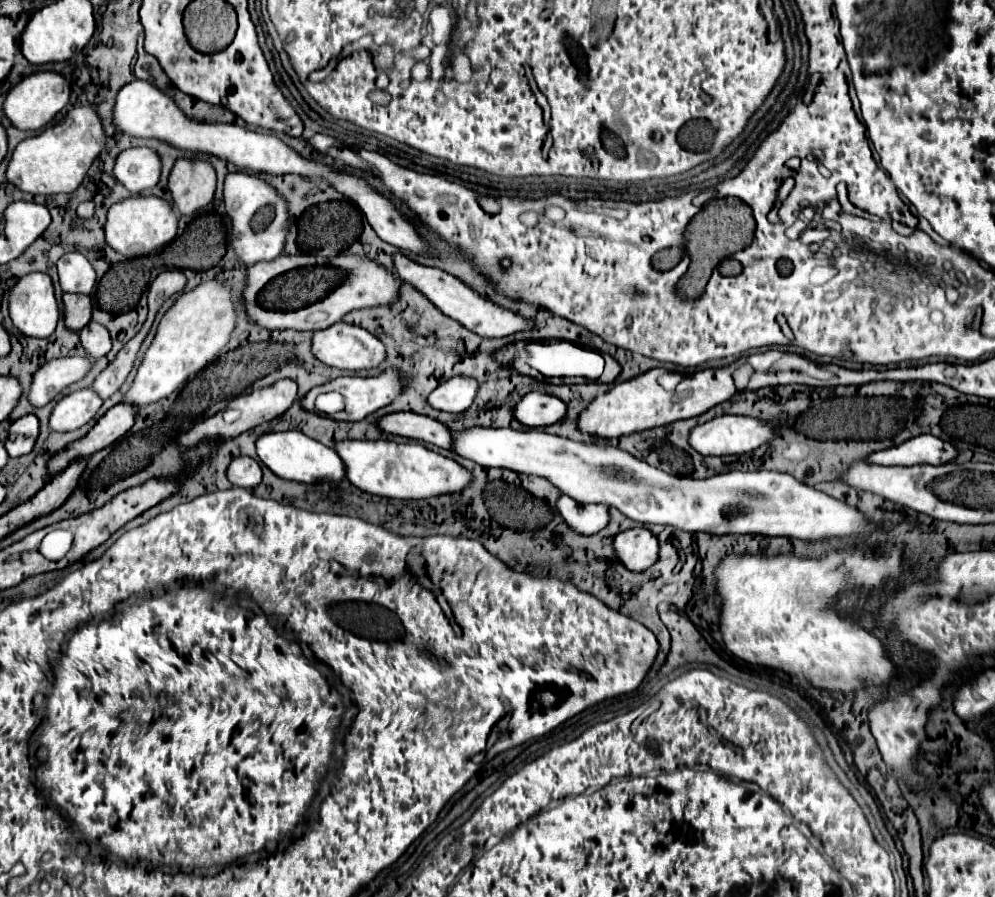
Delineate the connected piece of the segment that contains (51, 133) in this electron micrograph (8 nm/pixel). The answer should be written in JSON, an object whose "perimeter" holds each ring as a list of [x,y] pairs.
{"perimeter":[[[90,105],[72,109],[64,121],[44,129],[42,135],[28,137],[18,143],[8,161],[6,181],[16,185],[20,191],[32,195],[72,193],[82,183],[86,171],[102,151],[104,143],[106,137],[102,133],[102,125],[94,109]]]}

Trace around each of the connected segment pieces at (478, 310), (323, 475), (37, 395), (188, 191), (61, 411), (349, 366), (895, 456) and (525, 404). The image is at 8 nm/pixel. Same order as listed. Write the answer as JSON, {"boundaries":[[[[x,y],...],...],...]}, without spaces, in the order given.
{"boundaries":[[[[398,253],[394,255],[394,267],[396,267],[396,273],[400,275],[400,279],[404,283],[410,283],[414,285],[430,303],[434,303],[444,315],[456,319],[458,323],[462,323],[466,329],[470,329],[472,333],[480,335],[480,337],[506,337],[506,335],[512,335],[516,331],[522,331],[522,329],[530,329],[532,327],[532,321],[528,319],[522,319],[520,315],[512,313],[512,311],[506,311],[498,305],[494,305],[490,299],[482,299],[476,291],[472,291],[466,283],[462,283],[460,279],[452,277],[450,273],[442,271],[442,269],[434,269],[434,267],[426,267],[426,265],[420,265],[412,259],[408,259],[406,255]]],[[[284,431],[284,433],[264,433],[256,441],[258,459],[278,477],[300,483],[314,481],[340,481],[344,479],[344,463],[338,455],[334,455],[332,447],[326,447],[300,431]]],[[[62,357],[52,359],[50,363],[42,365],[32,379],[28,401],[32,407],[44,407],[56,395],[60,395],[68,385],[80,381],[88,369],[92,367],[94,359],[82,357]]],[[[178,159],[170,179],[168,191],[180,215],[194,217],[206,209],[214,197],[216,173],[210,163]]],[[[92,389],[74,391],[56,403],[50,415],[50,429],[58,433],[76,431],[96,415],[100,405],[102,405],[102,399],[94,395]]],[[[338,321],[338,323],[330,325],[328,329],[316,331],[314,339],[312,339],[312,351],[318,361],[326,363],[328,367],[336,367],[336,369],[344,369],[344,371],[360,371],[360,369],[378,367],[386,357],[386,349],[380,339],[376,339],[366,329],[348,325],[344,321]]],[[[918,435],[902,445],[890,447],[886,451],[876,451],[874,455],[864,457],[866,463],[880,463],[886,467],[892,465],[920,465],[920,463],[930,463],[930,465],[942,465],[948,463],[956,457],[956,449],[948,443],[942,441],[934,435]]],[[[528,393],[514,409],[514,417],[526,427],[546,427],[566,419],[566,403],[548,393]]]]}

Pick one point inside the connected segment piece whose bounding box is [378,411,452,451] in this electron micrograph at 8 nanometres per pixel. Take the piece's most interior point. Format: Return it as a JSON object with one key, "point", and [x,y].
{"point":[405,423]}

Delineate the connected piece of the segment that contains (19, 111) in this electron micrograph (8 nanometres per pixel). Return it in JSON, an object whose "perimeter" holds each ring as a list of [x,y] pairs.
{"perimeter":[[[38,71],[28,75],[16,87],[10,89],[4,101],[4,115],[20,131],[38,131],[64,109],[64,105],[68,103],[68,97],[70,97],[70,87],[62,75],[52,71]]]}

